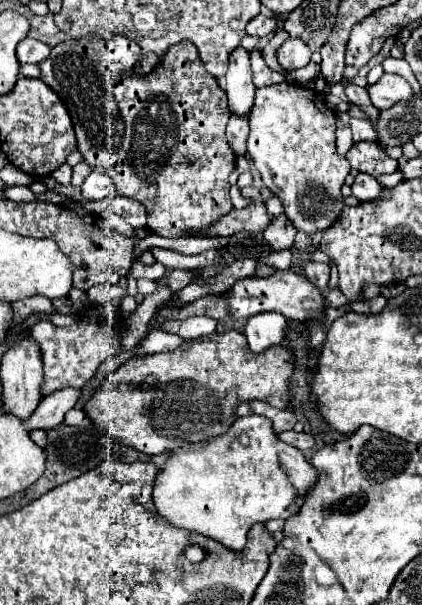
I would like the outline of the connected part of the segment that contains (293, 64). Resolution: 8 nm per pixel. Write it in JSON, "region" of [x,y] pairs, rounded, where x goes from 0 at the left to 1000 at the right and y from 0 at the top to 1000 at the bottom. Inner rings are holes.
{"region":[[[682,63],[654,86],[659,106],[673,116],[701,116],[720,112],[735,102],[735,83],[711,63]]]}

